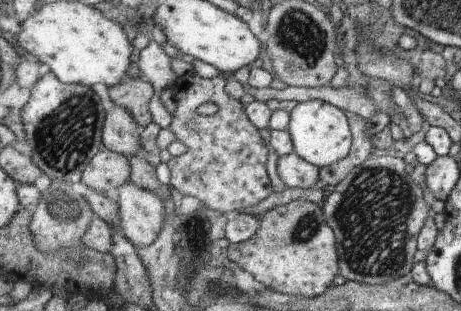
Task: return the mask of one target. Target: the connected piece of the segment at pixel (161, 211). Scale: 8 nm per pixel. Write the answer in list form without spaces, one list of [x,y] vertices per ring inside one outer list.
[[[136,184],[119,190],[116,196],[122,203],[127,239],[138,249],[156,243],[168,217],[162,198]]]

